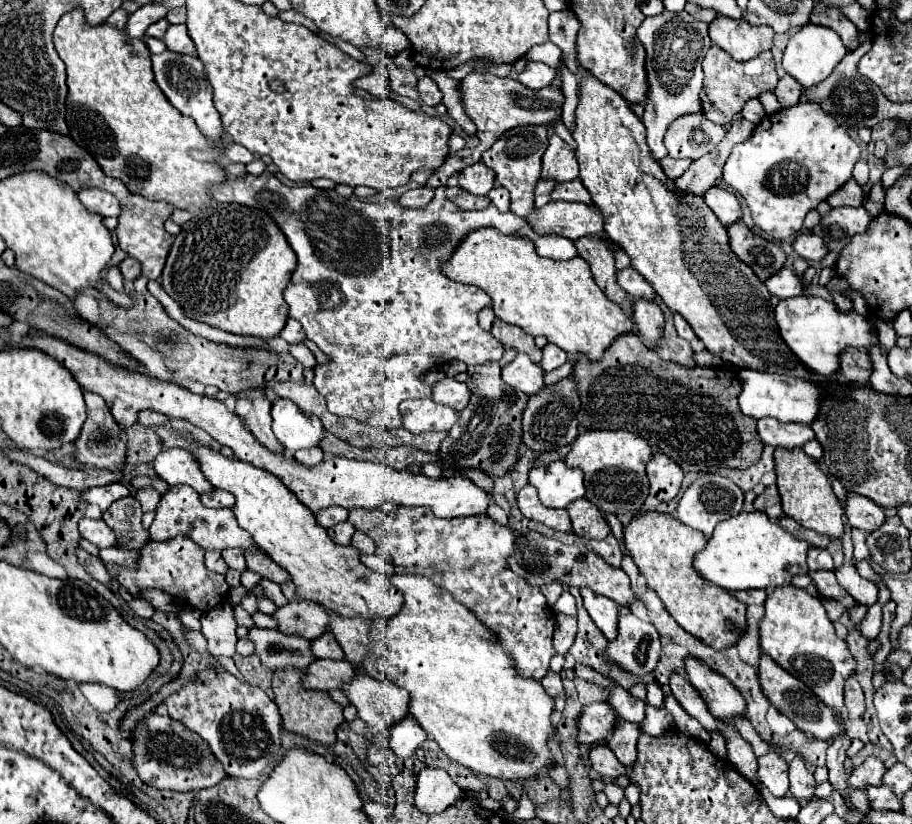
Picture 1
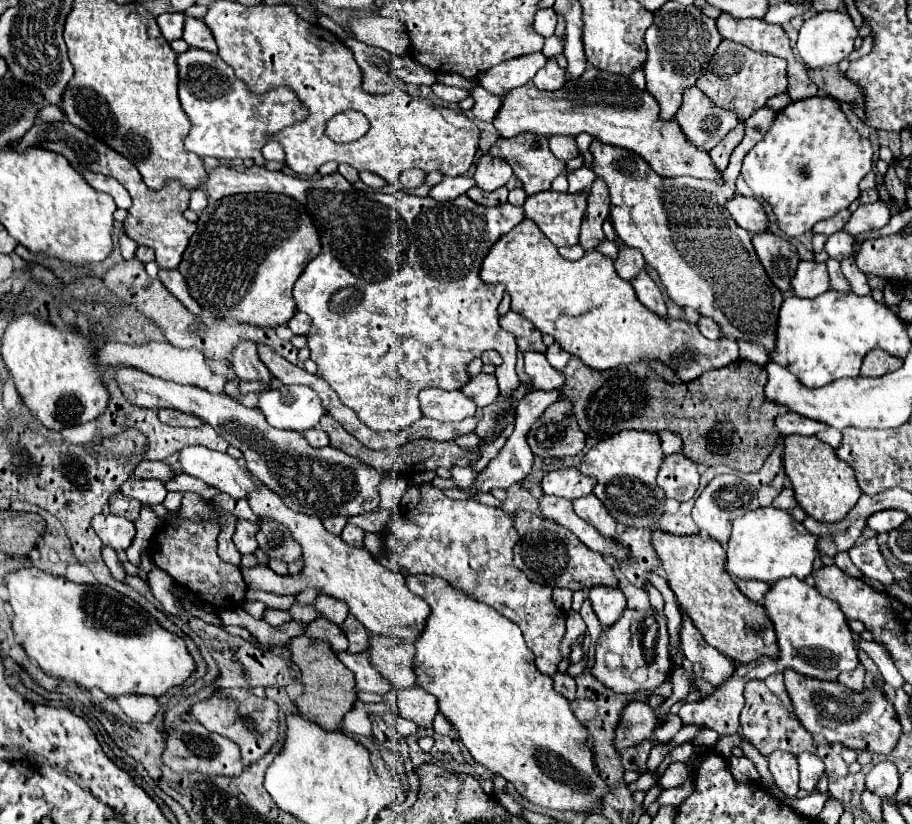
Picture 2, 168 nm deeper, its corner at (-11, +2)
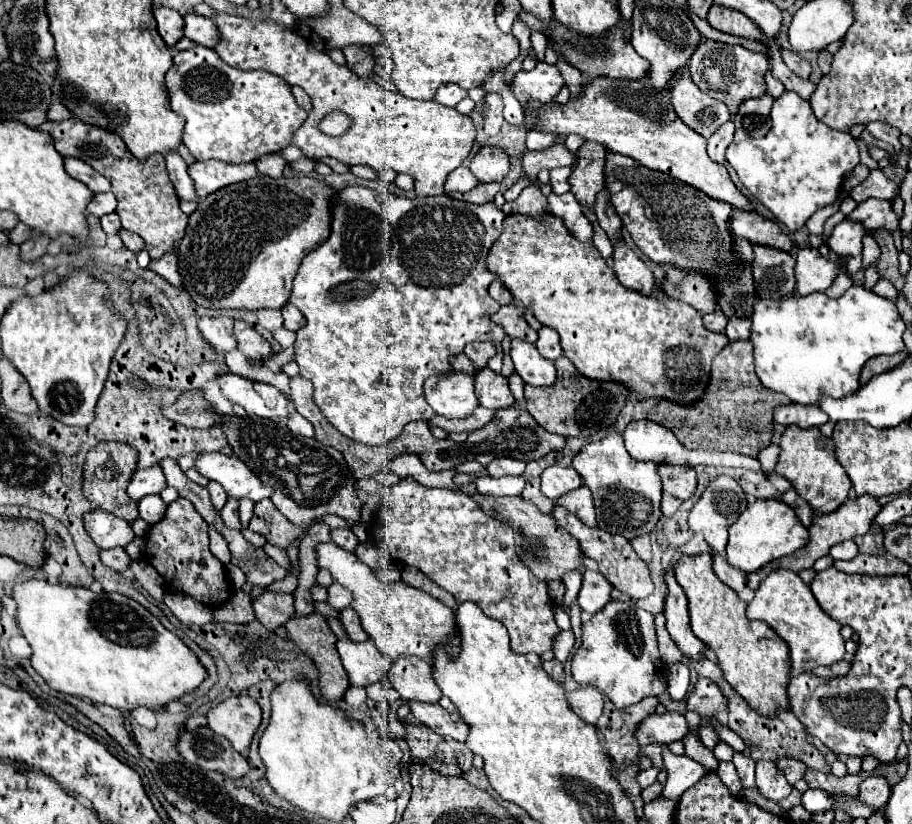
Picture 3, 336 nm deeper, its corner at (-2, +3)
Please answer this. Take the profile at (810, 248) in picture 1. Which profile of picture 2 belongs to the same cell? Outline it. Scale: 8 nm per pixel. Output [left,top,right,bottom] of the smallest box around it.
[824,231,856,261]

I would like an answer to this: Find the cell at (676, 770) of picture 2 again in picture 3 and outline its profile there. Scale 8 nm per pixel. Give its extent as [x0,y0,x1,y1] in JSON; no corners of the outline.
[661,746,703,802]

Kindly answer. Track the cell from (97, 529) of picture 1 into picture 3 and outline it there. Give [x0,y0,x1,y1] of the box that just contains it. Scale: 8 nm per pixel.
[85,508,135,548]

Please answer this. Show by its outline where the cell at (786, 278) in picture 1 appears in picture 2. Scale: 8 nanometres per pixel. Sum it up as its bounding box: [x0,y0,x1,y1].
[792,261,830,297]

